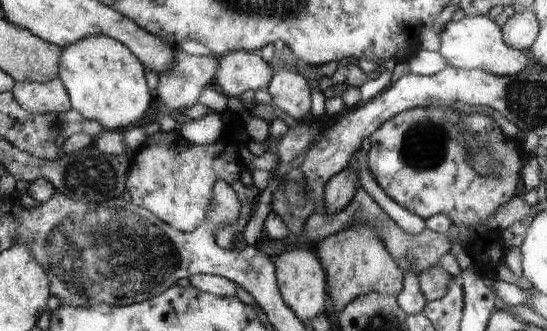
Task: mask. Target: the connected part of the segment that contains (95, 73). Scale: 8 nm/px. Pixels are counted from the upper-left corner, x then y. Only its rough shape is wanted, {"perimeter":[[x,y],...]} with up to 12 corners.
{"perimeter":[[104,34],[62,50],[74,110],[125,132],[150,108],[144,65]]}

